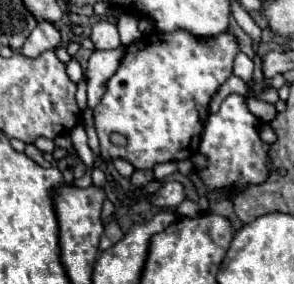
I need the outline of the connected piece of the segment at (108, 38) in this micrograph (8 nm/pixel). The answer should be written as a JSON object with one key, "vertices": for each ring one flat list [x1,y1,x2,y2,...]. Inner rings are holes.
{"vertices":[[99,20,99,22,93,26,91,42,93,42,95,50,113,50,113,48,119,48,121,42,119,42,117,26,115,26,113,22]]}

